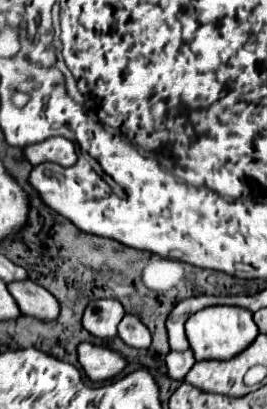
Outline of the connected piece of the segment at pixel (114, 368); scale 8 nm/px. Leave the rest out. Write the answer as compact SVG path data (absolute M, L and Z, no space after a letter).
M79 343L77 345L77 359L79 359L79 365L83 367L85 375L91 381L113 379L127 365L119 353L115 353L107 347L91 345L91 343Z

